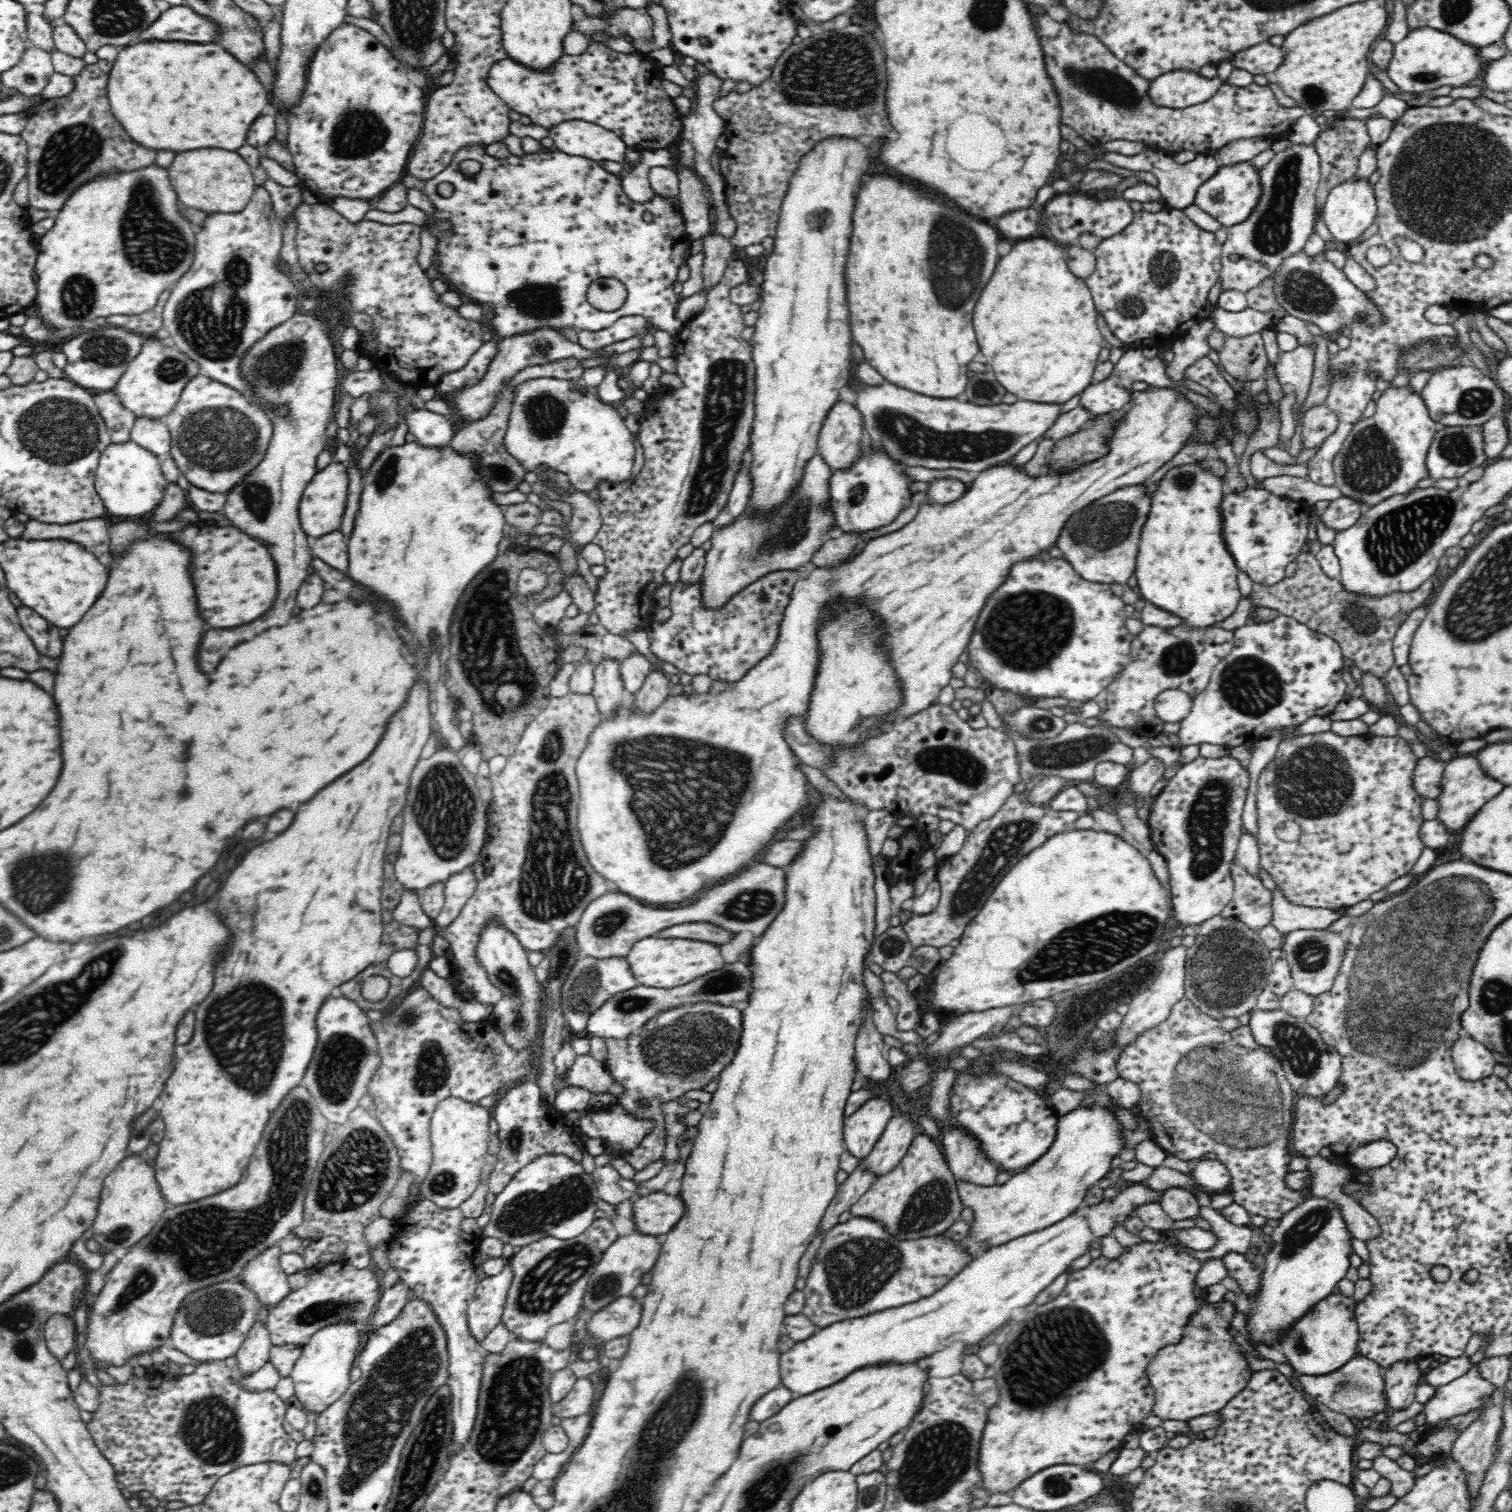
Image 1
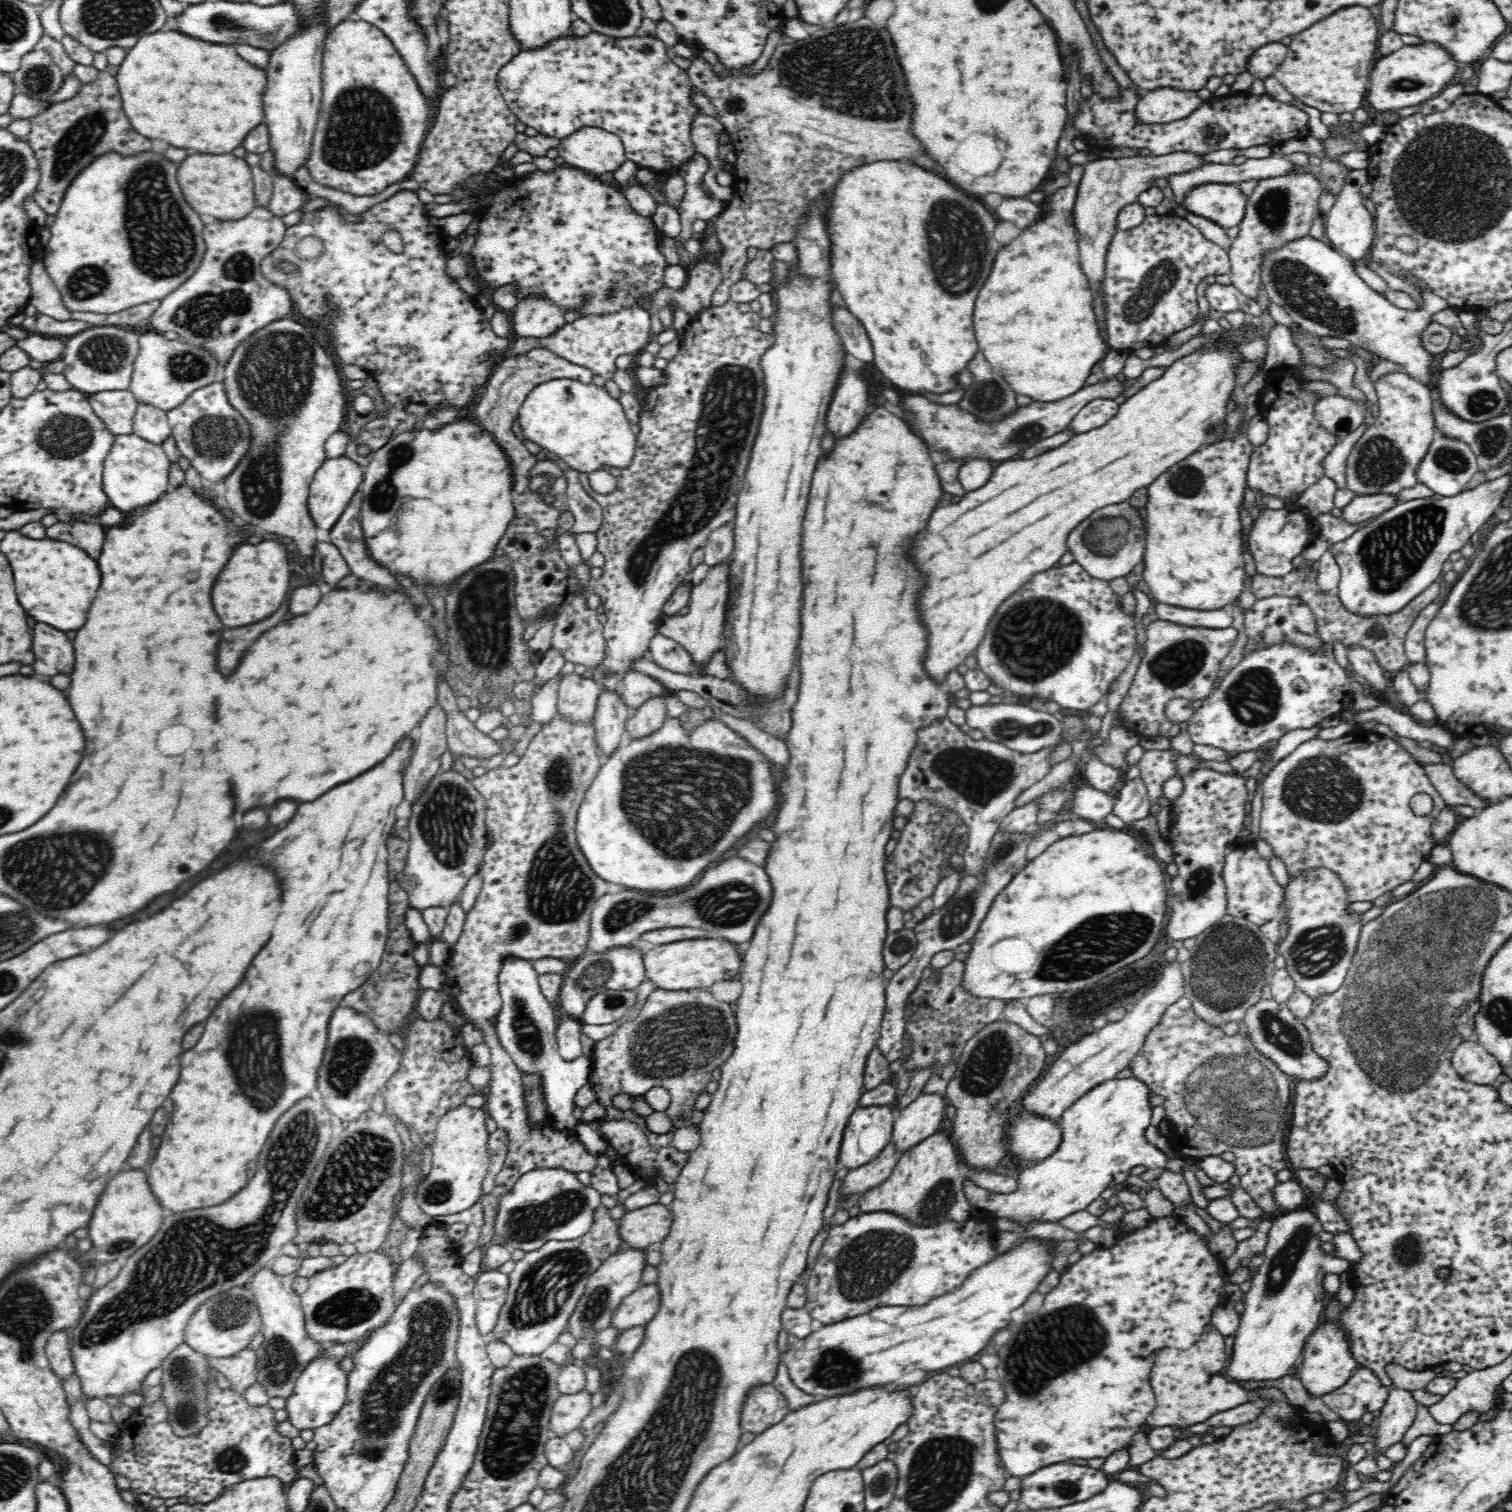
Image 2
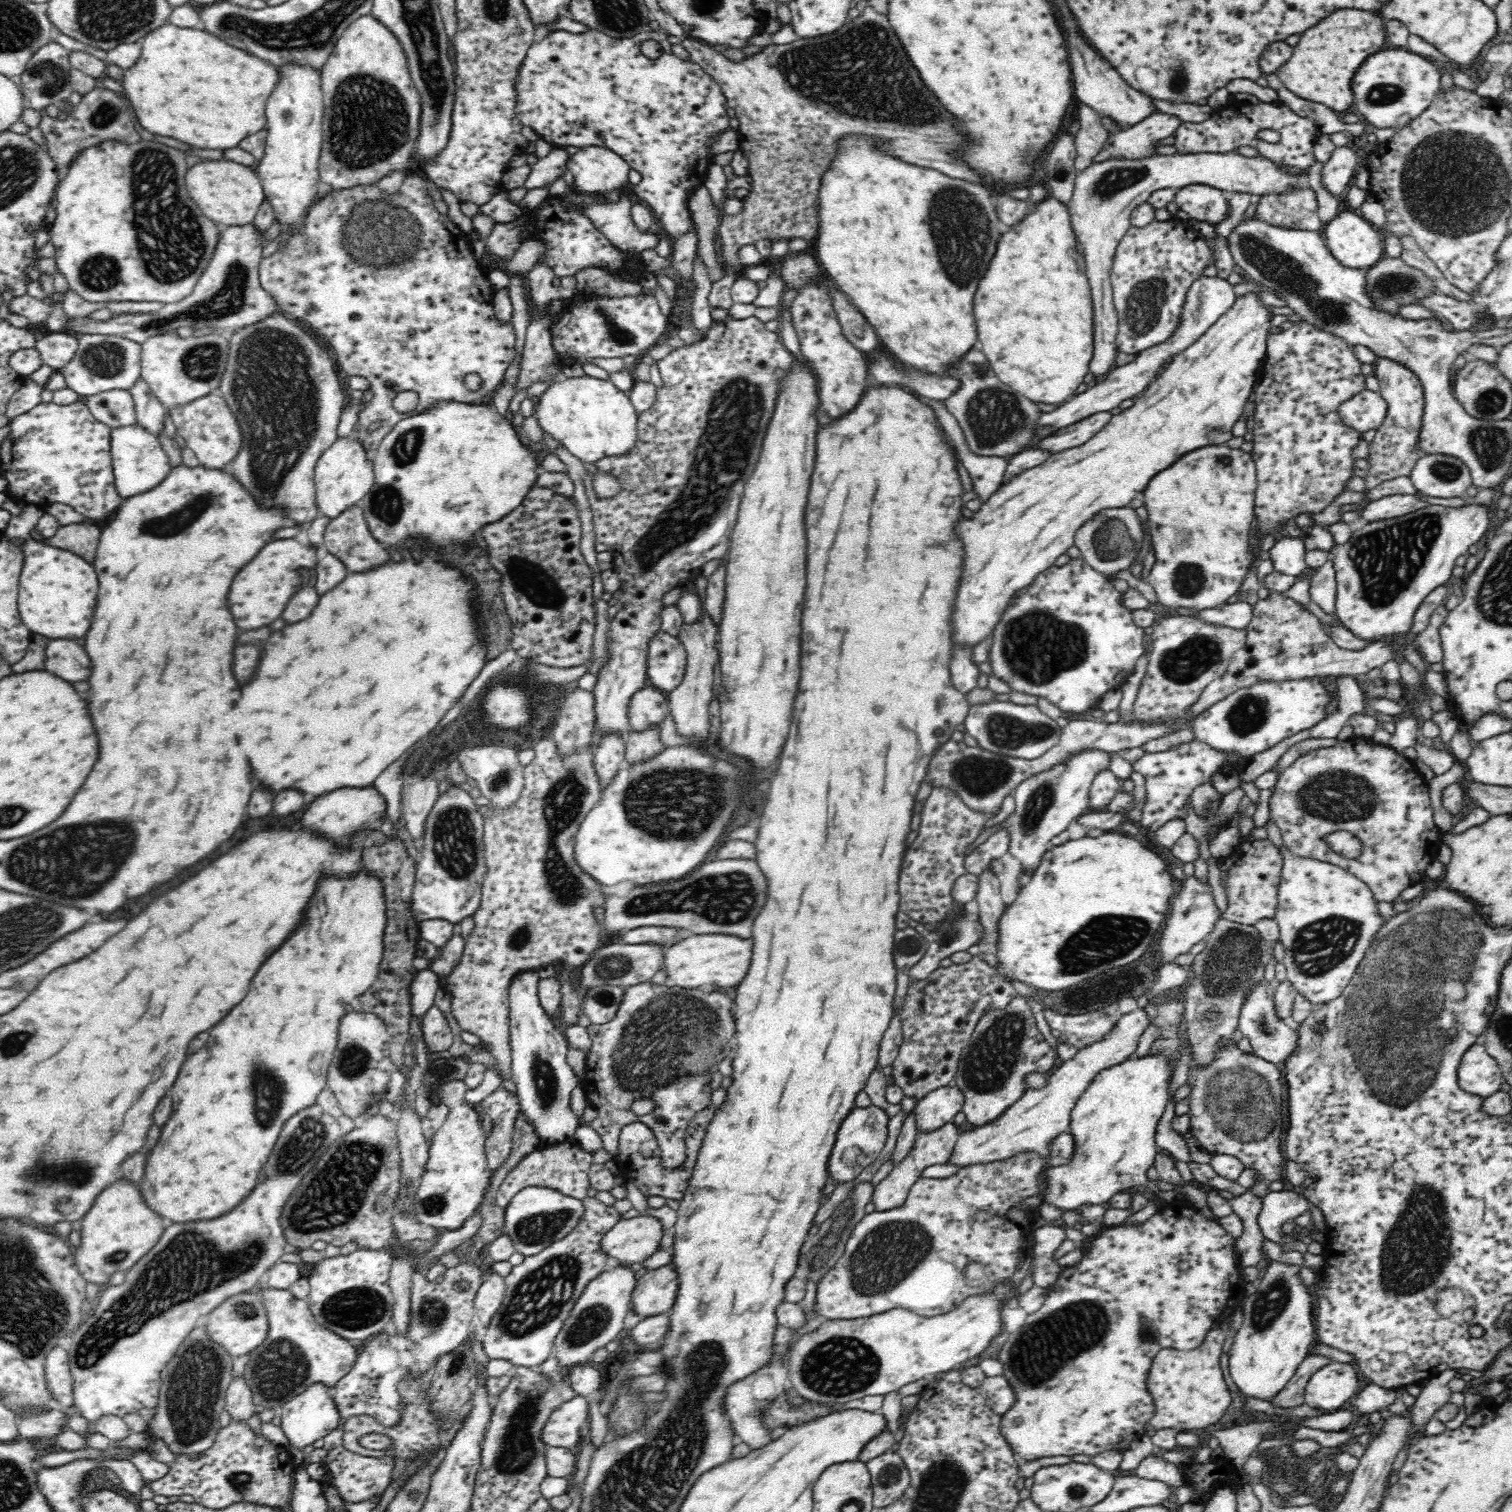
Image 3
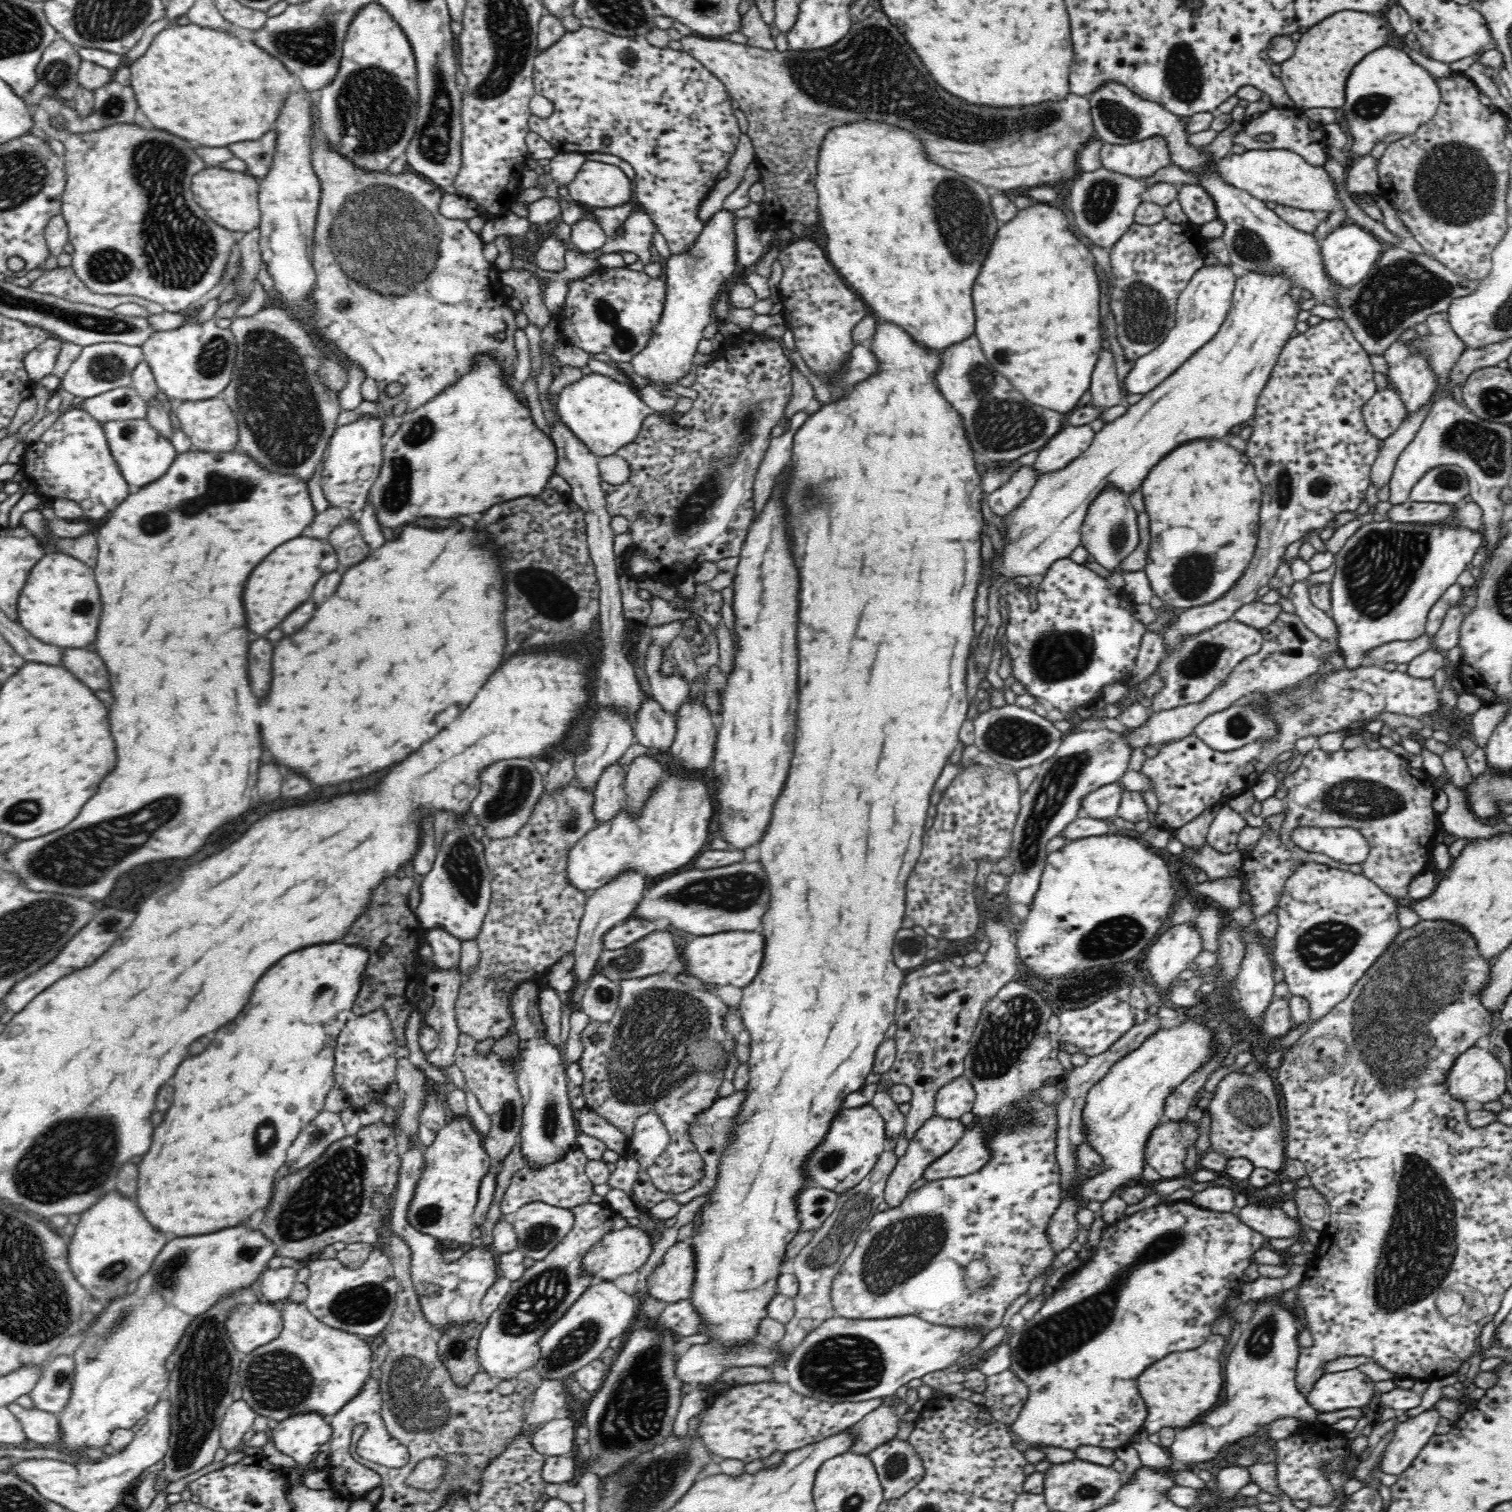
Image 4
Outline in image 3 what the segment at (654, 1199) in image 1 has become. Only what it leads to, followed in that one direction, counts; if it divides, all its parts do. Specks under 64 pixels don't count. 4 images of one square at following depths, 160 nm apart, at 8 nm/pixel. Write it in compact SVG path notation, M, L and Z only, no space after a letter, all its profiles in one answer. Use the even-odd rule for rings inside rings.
M639 1215L621 1218L600 1242L600 1251L618 1261L618 1265L636 1268L649 1259L660 1247L663 1227L656 1217Z

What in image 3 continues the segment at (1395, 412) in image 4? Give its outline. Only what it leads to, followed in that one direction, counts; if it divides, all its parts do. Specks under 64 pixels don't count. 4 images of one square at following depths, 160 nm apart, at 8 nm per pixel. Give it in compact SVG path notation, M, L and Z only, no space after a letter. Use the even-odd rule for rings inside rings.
M1366 389L1353 396L1353 399L1342 404L1339 415L1344 424L1358 432L1378 430L1388 412L1388 403L1380 391Z

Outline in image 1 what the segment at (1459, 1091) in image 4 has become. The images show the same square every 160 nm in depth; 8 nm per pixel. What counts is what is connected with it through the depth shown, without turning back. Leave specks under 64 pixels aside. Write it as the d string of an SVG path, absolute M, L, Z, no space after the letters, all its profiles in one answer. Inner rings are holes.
M1467 1035L1454 1041L1451 1057L1457 1074L1467 1081L1485 1079L1497 1064L1489 1048Z

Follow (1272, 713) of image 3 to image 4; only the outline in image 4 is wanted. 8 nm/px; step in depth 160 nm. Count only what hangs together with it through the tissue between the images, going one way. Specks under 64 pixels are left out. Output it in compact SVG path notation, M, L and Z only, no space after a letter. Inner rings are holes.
M1234 704L1218 712L1209 714L1198 726L1195 726L1193 734L1204 741L1214 751L1223 753L1240 750L1246 745L1261 740L1260 738L1272 738L1274 736L1274 721L1266 713L1258 715L1252 705Z

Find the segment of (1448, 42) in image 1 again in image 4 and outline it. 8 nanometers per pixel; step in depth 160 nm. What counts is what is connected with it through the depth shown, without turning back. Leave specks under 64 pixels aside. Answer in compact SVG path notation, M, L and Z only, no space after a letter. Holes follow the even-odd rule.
M1384 45L1370 52L1352 70L1346 84L1346 104L1340 108L1354 141L1352 152L1370 155L1378 144L1388 146L1418 132L1436 114L1440 101L1441 92L1434 77L1402 49Z

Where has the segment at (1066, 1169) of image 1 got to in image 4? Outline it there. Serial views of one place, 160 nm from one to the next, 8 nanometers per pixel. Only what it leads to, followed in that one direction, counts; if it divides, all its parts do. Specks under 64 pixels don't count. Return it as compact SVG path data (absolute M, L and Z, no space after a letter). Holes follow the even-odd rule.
M1186 1015L1177 1026L1156 1030L1138 1048L1113 1064L1086 1094L1082 1110L1088 1131L1085 1140L1104 1160L1102 1174L1086 1178L1079 1186L1079 1196L1087 1202L1103 1203L1114 1190L1142 1175L1146 1140L1162 1121L1166 1098L1190 1075L1225 1051L1217 1042L1217 1028L1209 1027L1204 1017Z

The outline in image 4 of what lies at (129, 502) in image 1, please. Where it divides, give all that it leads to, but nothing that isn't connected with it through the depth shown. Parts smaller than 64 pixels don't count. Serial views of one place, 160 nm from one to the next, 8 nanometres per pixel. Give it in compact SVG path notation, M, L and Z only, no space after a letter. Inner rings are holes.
M145 418L110 420L100 422L100 425L112 456L132 490L142 488L166 474L178 453L172 441L162 436Z

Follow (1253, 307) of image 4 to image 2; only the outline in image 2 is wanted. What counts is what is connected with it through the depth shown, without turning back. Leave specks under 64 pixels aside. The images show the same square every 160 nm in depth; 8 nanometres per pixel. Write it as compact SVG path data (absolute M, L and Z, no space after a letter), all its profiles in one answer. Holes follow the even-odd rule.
M1222 322L1224 329L1220 333L1214 333L1213 341L1208 344L1201 345L1198 349L1182 356L1175 360L1170 366L1164 369L1162 376L1141 388L1130 400L1126 400L1124 404L1119 406L1116 416L1113 416L1104 426L1082 433L1081 435L1074 435L1066 444L1062 444L1058 448L1053 448L1040 456L1031 458L1030 460L1012 458L1008 461L996 463L993 468L991 479L980 488L967 492L963 497L946 503L945 506L935 508L930 515L926 532L921 532L914 540L914 546L910 556L914 556L914 560L918 562L918 566L922 568L926 578L925 589L921 592L917 600L920 606L920 613L922 613L922 620L924 625L930 633L930 648L925 658L926 671L928 675L944 684L946 676L955 669L958 669L964 660L978 649L986 636L986 630L992 622L992 618L996 616L1000 605L1010 596L1013 595L1021 586L1029 583L1030 579L1037 573L1052 568L1056 562L1062 558L1065 552L1069 551L1067 545L1067 538L1085 518L1088 518L1093 512L1098 509L1108 507L1110 505L1120 504L1120 502L1128 502L1128 498L1134 494L1134 490L1146 488L1148 484L1152 484L1162 472L1166 472L1170 466L1174 466L1176 462L1184 460L1186 456L1190 456L1192 452L1196 452L1202 444L1214 444L1218 440L1224 440L1226 434L1226 406L1233 400L1234 389L1237 385L1237 368L1244 362L1244 357L1236 348L1238 344L1233 341L1233 334L1229 332L1227 323Z

